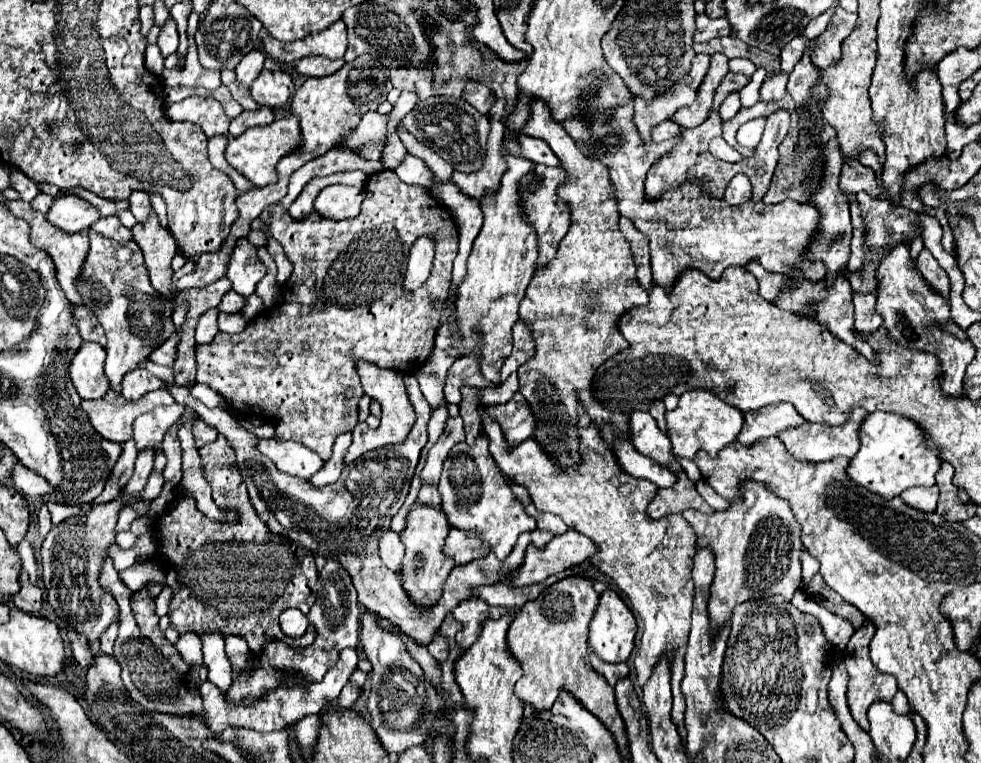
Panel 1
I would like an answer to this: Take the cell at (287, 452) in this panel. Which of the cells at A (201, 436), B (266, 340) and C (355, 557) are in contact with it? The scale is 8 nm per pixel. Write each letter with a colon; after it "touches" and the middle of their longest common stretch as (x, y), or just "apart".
A: apart
B: touches (301, 444)
C: touches (275, 464)

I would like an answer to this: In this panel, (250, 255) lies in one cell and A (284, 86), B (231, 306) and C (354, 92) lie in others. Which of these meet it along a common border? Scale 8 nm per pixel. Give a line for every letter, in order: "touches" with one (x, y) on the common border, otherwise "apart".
A: apart
B: touches (239, 293)
C: touches (232, 252)

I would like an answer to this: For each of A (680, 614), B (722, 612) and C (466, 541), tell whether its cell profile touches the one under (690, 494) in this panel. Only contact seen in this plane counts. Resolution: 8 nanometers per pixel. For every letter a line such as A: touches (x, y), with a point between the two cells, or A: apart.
A: touches (660, 518)
B: touches (690, 508)
C: apart

